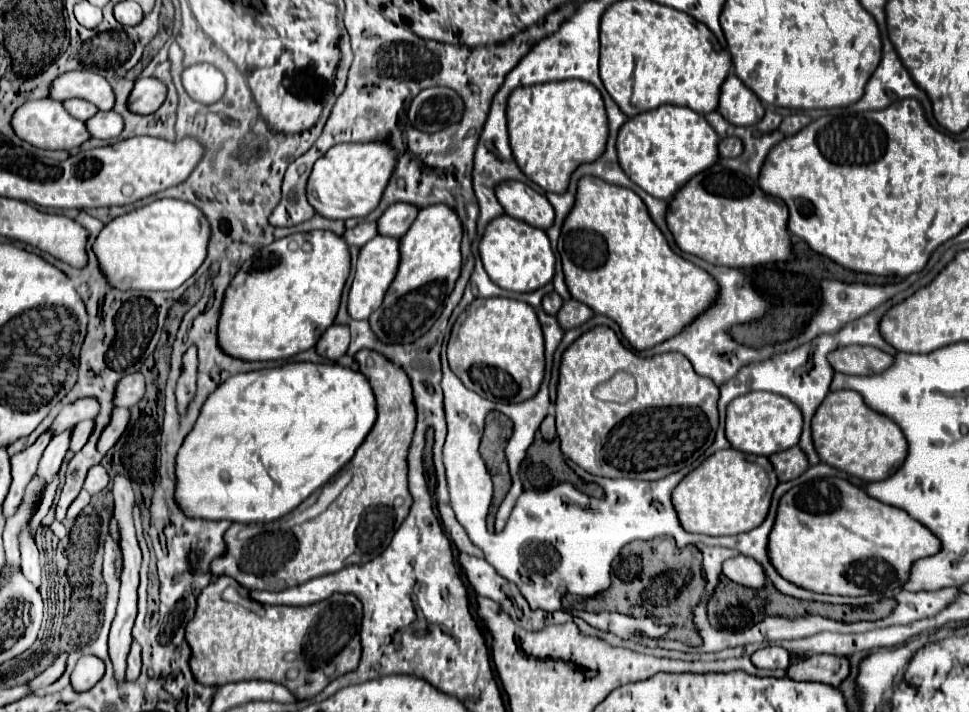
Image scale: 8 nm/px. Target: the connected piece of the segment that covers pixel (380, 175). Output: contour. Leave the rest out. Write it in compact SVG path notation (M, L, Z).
M339 143L313 165L307 181L307 199L325 219L367 217L381 201L383 189L395 169L395 151L383 143Z

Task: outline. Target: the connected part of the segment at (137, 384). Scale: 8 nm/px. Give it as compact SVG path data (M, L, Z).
M141 373L125 375L125 377L141 377L141 379L121 379L115 387L115 407L133 407L143 399L145 381Z

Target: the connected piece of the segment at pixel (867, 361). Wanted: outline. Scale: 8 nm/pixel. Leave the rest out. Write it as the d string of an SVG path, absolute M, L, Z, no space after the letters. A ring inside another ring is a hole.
M849 345L839 347L829 353L827 357L833 371L847 373L847 375L875 375L883 369L891 367L893 357L877 347L867 345Z

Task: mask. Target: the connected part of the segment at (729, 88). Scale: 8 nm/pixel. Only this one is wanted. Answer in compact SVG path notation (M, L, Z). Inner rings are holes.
M729 73L721 85L717 109L731 125L743 127L755 125L765 115L763 103L743 85L743 81L739 81L739 77L735 77L735 73Z

